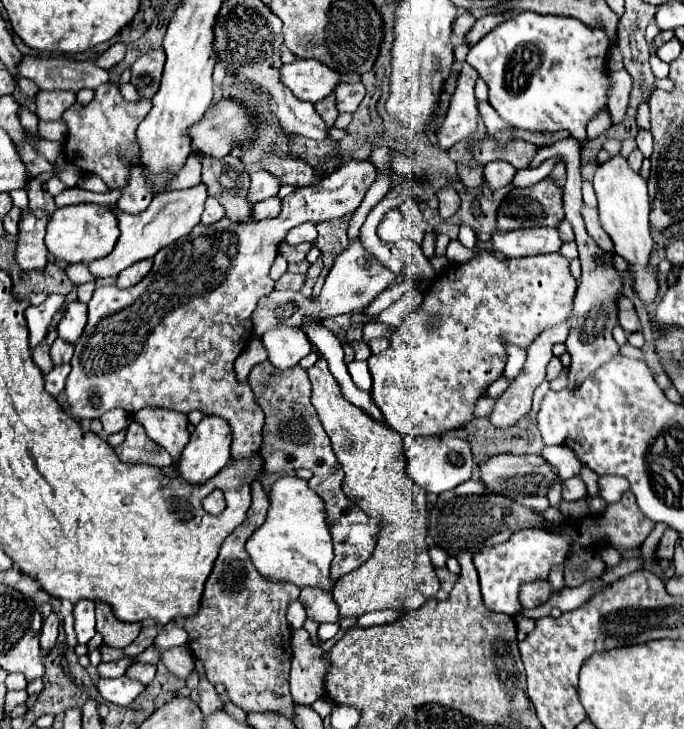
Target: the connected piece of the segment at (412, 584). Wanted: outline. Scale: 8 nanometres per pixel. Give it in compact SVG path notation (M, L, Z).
M319 359L307 369L313 383L311 403L331 439L333 453L345 473L343 493L369 517L383 519L379 543L369 561L357 571L339 577L333 585L333 599L339 605L341 617L359 617L369 611L399 609L405 599L419 591L427 599L435 599L439 591L439 579L429 559L427 547L427 493L409 479L405 471L407 459L401 435L383 423L377 423L365 411L349 403L341 395L335 377L331 375L325 359Z

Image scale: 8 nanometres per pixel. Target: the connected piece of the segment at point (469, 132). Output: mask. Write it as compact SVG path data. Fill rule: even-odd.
M463 63L463 69L457 79L457 89L453 93L449 111L445 121L435 129L435 145L439 151L449 151L461 139L469 139L475 135L477 125L477 101L473 95L473 87L477 81L477 71Z

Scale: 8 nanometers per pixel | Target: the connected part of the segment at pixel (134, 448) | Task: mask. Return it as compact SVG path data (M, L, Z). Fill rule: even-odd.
M137 421L129 425L125 441L119 447L115 447L115 451L123 463L131 463L131 465L155 465L155 467L173 465L171 455L161 445L151 441L143 425Z

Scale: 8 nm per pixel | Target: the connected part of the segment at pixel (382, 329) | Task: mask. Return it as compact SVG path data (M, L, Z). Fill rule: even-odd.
M367 323L365 327L363 327L363 339L365 341L371 341L371 339L375 339L375 337L391 337L391 333L393 333L393 325L385 325L385 323Z

